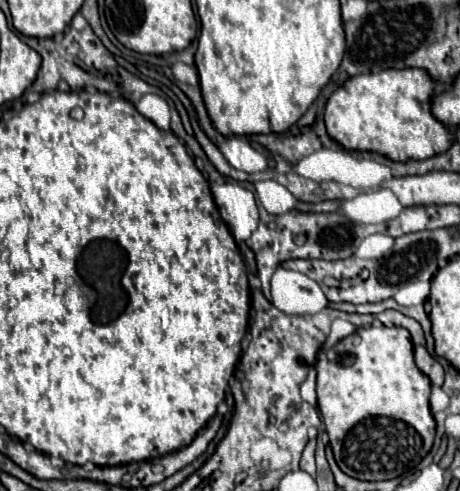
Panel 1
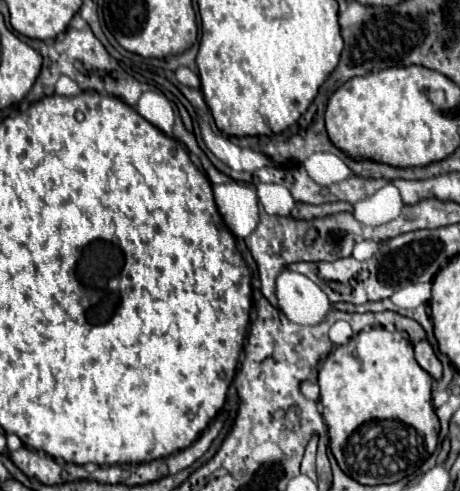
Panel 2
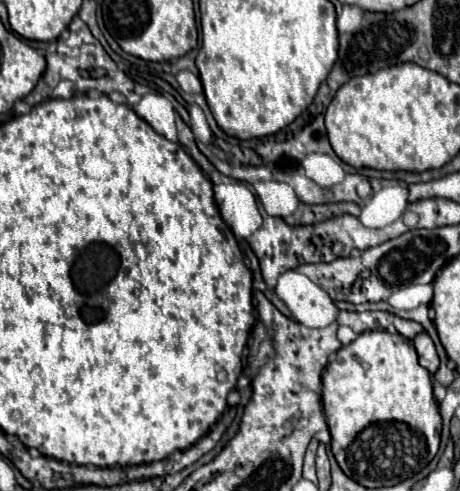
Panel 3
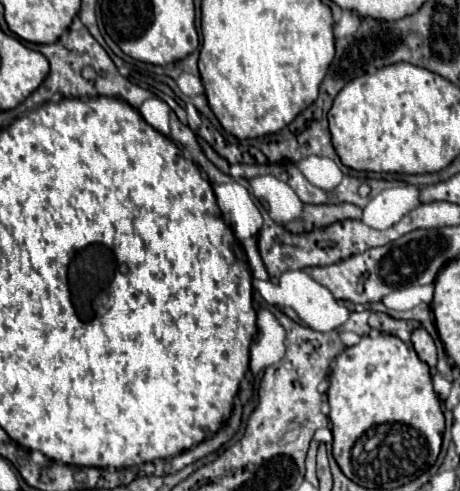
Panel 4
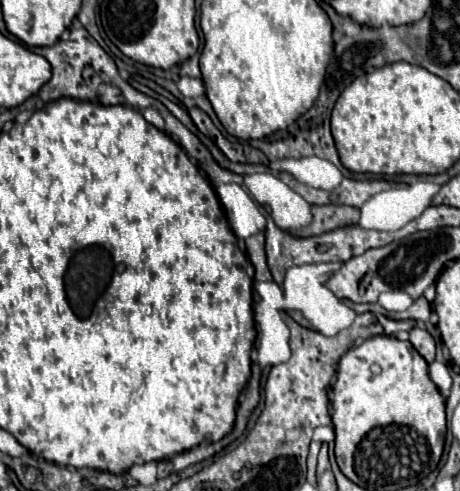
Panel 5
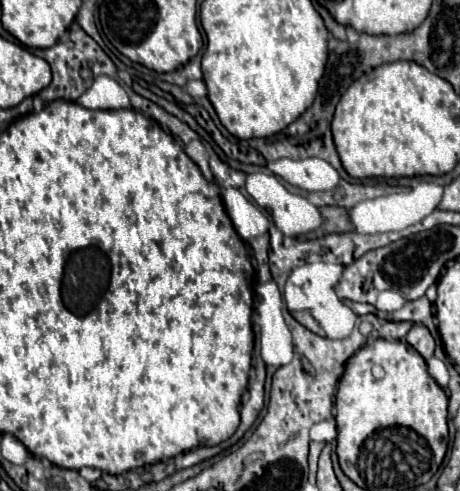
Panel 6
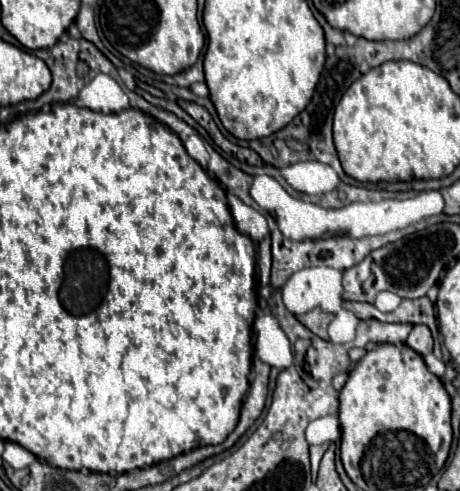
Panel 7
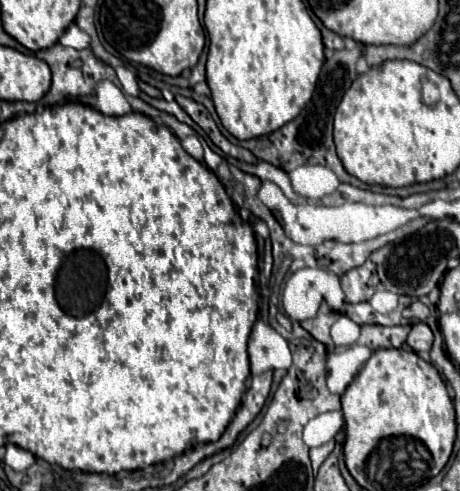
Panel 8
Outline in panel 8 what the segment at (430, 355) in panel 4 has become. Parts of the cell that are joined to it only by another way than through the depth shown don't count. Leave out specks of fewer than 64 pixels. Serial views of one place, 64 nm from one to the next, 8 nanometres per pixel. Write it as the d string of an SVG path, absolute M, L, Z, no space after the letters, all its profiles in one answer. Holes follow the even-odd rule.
M418 322L412 326L412 332L408 334L408 346L414 352L428 352L432 348L432 330L428 324Z

